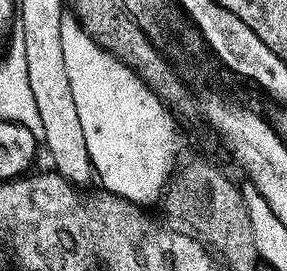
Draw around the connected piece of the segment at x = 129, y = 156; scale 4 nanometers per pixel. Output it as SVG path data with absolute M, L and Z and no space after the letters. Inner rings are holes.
M61 26L61 31L67 31L67 35L61 35L62 52L66 72L69 75L69 89L72 93L72 99L77 107L77 114L81 119L81 126L84 130L85 145L88 147L89 157L94 167L94 174L101 184L102 190L115 194L119 198L125 198L131 203L148 205L155 198L157 200L164 194L165 188L177 167L177 156L175 157L175 146L179 143L179 131L175 128L177 124L176 116L172 114L166 103L163 103L153 92L147 95L139 83L143 80L138 72L133 68L123 71L126 64L119 65L121 60L115 58L100 47L98 43L91 47L95 40L90 39L90 35L79 35L83 29L75 31L78 26Z

